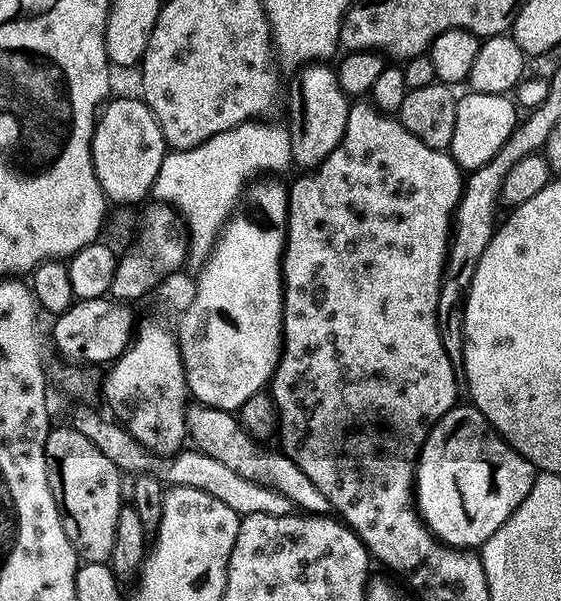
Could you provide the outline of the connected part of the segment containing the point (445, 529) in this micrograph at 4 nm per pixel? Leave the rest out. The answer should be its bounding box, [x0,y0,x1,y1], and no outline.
[413,404,537,548]

